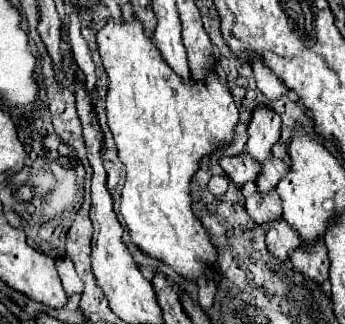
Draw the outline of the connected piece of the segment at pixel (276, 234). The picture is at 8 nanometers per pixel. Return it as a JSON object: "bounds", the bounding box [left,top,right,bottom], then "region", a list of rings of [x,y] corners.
{"bounds":[265,221,301,261],"region":[[[277,221],[277,223],[269,225],[265,243],[267,243],[267,251],[273,257],[277,257],[279,261],[287,261],[289,251],[297,249],[301,245],[301,241],[297,241],[297,233],[293,233],[293,229],[289,229],[289,225],[285,225],[285,221]]]}

